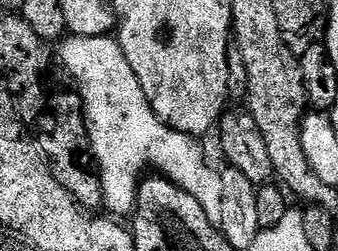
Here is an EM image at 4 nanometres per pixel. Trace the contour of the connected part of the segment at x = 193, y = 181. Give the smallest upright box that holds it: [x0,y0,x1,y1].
[59,36,223,216]

